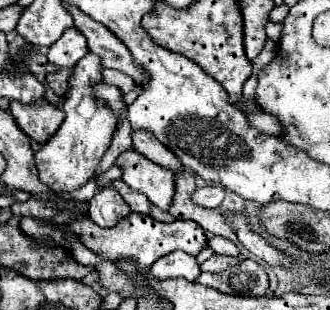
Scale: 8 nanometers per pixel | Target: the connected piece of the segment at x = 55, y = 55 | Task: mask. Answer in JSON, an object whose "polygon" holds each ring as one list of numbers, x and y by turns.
{"polygon":[[68,28,50,48,48,48,48,64,56,70,72,68,76,62,88,52,86,38,76,30]]}

